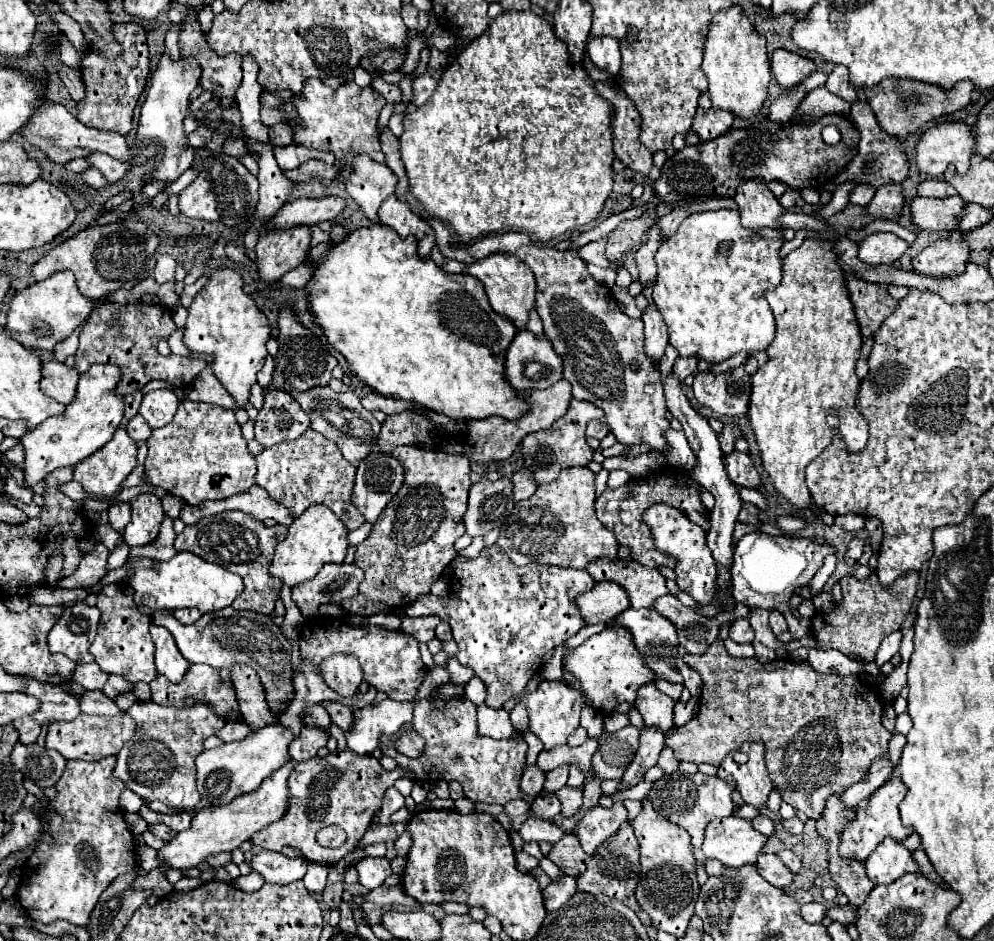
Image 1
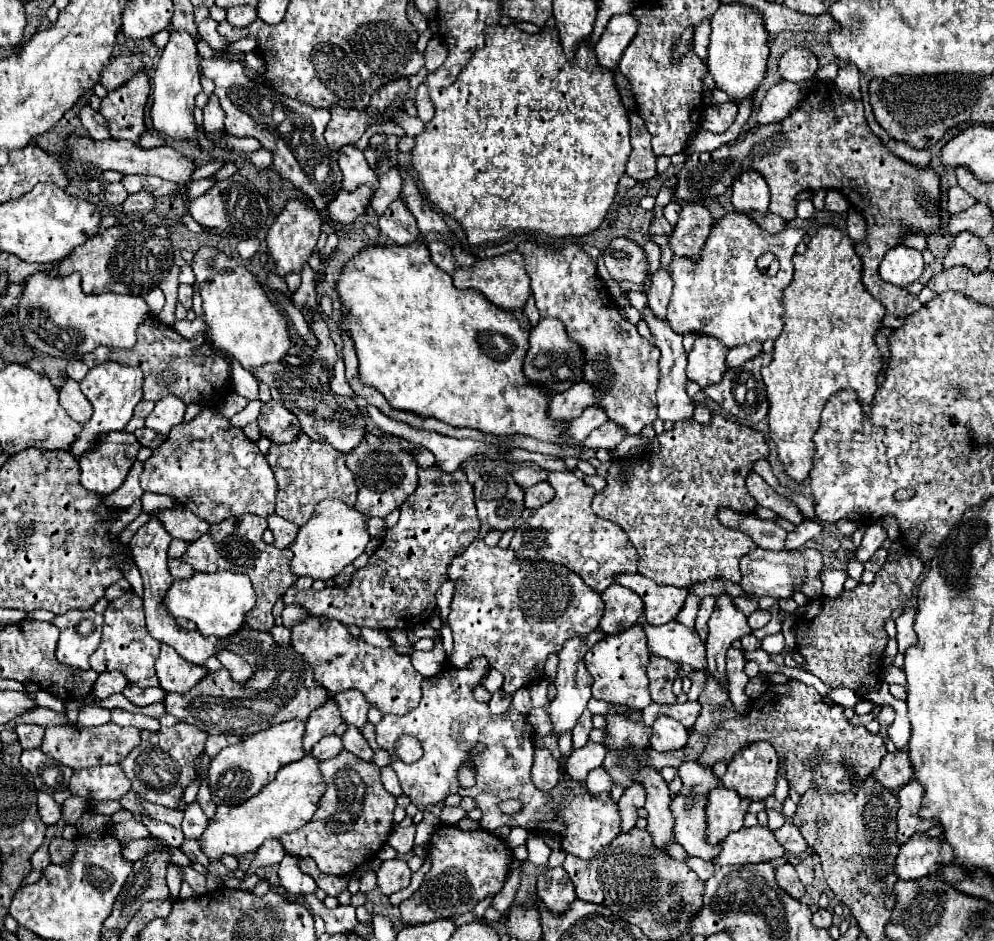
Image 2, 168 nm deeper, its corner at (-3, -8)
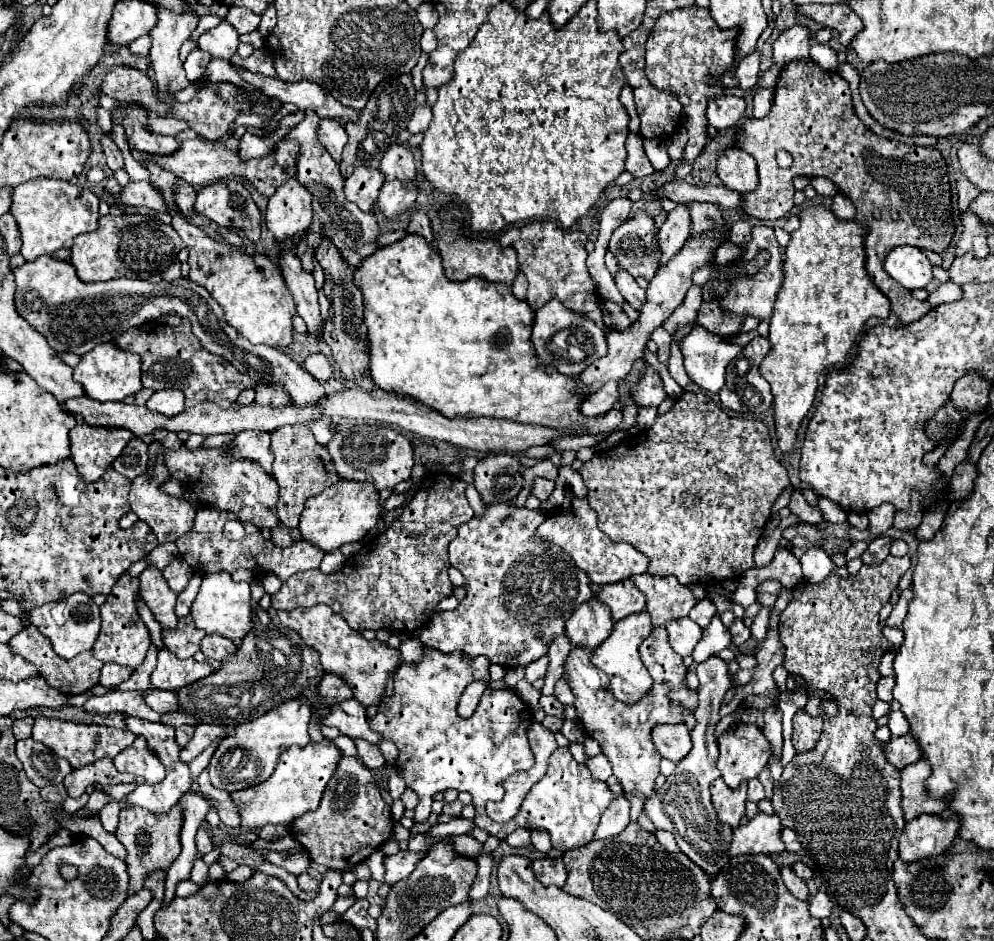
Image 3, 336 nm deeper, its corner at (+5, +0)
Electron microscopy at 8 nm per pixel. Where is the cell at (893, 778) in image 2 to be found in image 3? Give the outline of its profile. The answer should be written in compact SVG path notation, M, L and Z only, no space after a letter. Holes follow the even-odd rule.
M905 734L905 736L899 736L899 738L891 738L891 742L885 744L885 756L887 760L903 770L905 766L921 760L921 750L919 750L919 742L915 742L913 734Z

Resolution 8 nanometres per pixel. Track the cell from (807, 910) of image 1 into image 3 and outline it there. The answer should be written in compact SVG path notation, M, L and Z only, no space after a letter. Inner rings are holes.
M819 890L811 902L809 902L809 912L813 918L827 918L831 916L831 910L833 910L833 902L829 900L829 894L825 890Z

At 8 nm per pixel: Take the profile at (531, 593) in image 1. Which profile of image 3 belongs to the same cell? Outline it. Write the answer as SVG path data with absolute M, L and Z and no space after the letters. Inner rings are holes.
M491 502L491 506L485 506L483 516L473 516L467 524L463 524L457 538L449 544L449 562L467 578L467 596L457 610L433 614L429 624L413 632L413 636L419 638L423 646L435 648L443 654L467 648L461 650L465 656L487 656L489 662L505 668L527 666L529 662L545 656L549 644L565 632L567 618L579 604L587 602L593 592L587 574L579 570L559 546L539 540L537 528L543 518L545 514L541 510L517 508L513 502Z

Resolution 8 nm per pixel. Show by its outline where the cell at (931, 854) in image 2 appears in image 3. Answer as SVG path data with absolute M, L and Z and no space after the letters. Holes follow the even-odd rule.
M921 814L905 824L899 838L899 856L905 862L915 862L929 856L939 856L951 848L959 830L957 818L941 818L935 814Z

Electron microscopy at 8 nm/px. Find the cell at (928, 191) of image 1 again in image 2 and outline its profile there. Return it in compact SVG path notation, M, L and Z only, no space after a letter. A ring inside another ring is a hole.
M953 186L953 188L947 190L947 212L959 214L959 212L967 210L973 204L975 204L975 200L971 196L967 196L967 192L963 188Z

